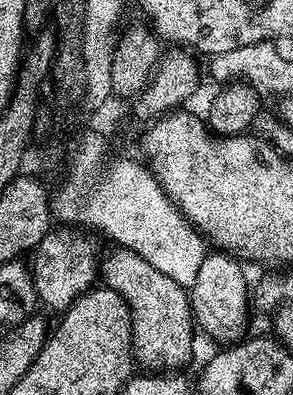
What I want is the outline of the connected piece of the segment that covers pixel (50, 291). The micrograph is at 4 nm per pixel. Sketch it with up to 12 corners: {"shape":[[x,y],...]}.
{"shape":[[59,227],[29,261],[38,304],[66,311],[97,281],[94,241]]}

